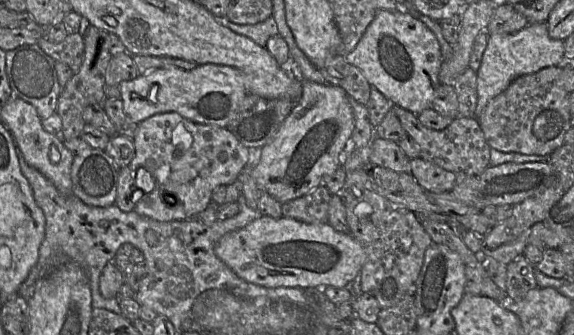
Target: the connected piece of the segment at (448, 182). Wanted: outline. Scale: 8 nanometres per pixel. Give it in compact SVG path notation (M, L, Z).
M421 158L410 160L410 174L426 192L449 192L456 186L454 173Z

